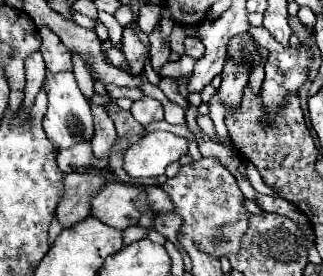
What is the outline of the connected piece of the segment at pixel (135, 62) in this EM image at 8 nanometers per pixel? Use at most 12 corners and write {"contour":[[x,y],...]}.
{"contour":[[125,29],[121,53],[127,57],[129,73],[143,69],[145,45],[135,31]]}

